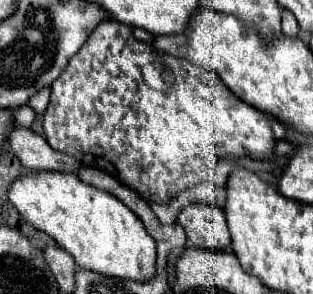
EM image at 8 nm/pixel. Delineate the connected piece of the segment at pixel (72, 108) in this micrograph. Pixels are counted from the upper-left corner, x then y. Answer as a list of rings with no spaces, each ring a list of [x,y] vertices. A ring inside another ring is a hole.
[[[118,21],[98,23],[84,47],[70,59],[64,75],[52,83],[50,105],[44,113],[44,133],[52,149],[72,155],[86,167],[106,171],[146,201],[162,203],[176,197],[176,193],[210,179],[216,159],[222,155],[268,159],[274,149],[270,121],[260,109],[238,99],[212,71],[186,59],[156,53],[152,45],[134,39],[130,27]],[[156,61],[168,65],[174,73],[174,83],[166,91],[150,89],[142,79],[142,67]]]

